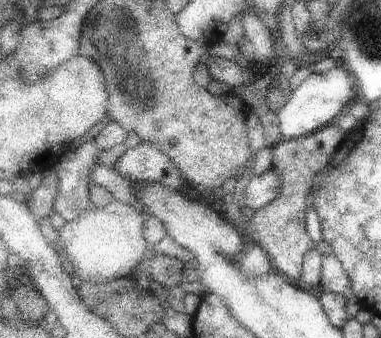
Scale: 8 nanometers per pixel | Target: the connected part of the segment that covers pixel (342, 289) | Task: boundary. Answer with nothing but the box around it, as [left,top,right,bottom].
[320,253,355,298]

